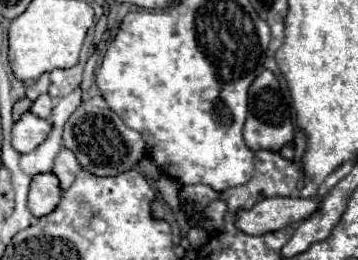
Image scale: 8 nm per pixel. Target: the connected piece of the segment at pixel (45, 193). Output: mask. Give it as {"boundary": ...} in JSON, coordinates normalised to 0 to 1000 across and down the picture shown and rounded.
{"boundary":[[[101,669],[78,738],[78,800],[95,831],[128,831],[156,808],[173,731],[151,669]]]}

